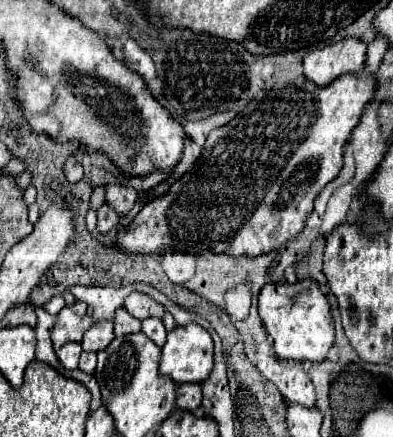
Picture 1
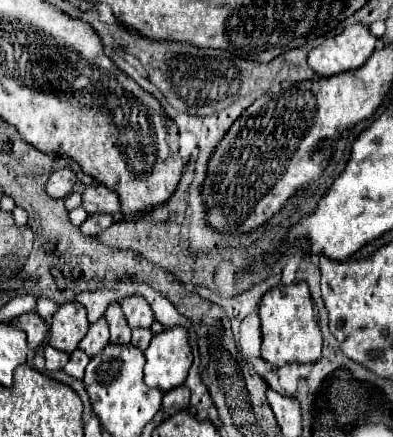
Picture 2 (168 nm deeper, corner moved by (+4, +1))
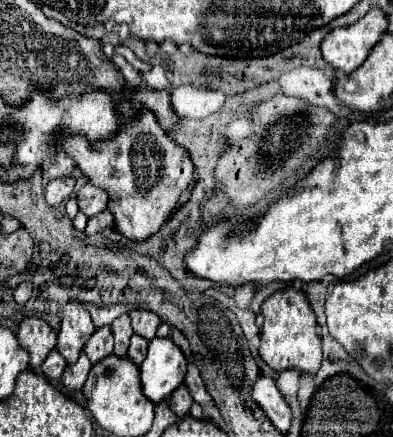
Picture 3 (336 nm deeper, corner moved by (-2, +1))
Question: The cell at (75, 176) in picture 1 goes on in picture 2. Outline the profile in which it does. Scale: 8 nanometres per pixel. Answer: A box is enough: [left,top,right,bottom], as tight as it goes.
[45,168,76,198]

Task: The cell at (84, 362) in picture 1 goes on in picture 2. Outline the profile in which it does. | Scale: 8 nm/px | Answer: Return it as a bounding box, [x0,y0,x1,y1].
[62,350,90,380]

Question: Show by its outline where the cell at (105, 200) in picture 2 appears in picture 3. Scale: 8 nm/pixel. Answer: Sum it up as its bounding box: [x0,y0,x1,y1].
[78,184,108,218]

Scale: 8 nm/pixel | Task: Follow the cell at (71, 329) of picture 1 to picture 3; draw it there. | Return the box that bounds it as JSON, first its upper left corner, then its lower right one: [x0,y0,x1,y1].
[56,302,94,364]

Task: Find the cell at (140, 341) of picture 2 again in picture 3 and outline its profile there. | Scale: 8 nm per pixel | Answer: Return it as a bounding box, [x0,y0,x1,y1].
[128,334,148,364]

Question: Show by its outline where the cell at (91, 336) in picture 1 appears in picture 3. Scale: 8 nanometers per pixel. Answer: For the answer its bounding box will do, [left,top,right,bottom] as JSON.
[84,326,114,364]

